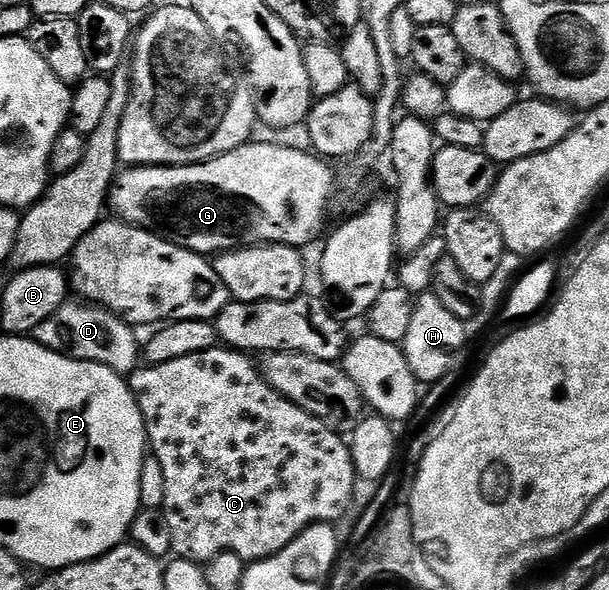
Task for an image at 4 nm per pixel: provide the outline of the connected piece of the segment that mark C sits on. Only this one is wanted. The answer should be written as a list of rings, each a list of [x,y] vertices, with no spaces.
[[[217,345],[202,353],[190,353],[174,361],[155,365],[144,365],[131,372],[130,386],[138,401],[138,409],[144,418],[144,428],[148,434],[148,447],[151,454],[162,461],[162,473],[166,477],[166,501],[163,513],[170,525],[170,541],[173,552],[181,559],[201,565],[210,562],[223,551],[238,553],[245,561],[268,559],[286,549],[292,541],[314,523],[329,523],[339,520],[348,507],[352,494],[356,491],[358,476],[354,469],[351,446],[341,432],[333,429],[323,419],[315,419],[286,397],[282,397],[260,375],[260,368],[251,354],[234,351],[223,345]]]

